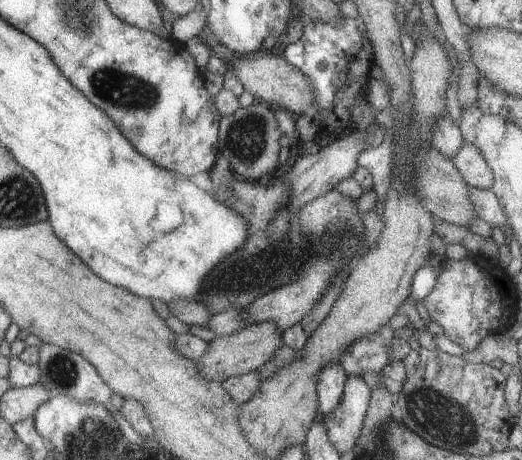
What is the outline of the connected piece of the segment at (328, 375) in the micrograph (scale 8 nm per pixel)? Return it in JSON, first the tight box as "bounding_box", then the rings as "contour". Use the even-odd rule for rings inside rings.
{"bounding_box":[318,362,348,416],"contour":[[[328,362],[318,374],[318,403],[319,411],[328,416],[342,402],[342,394],[348,378],[339,362]]]}

